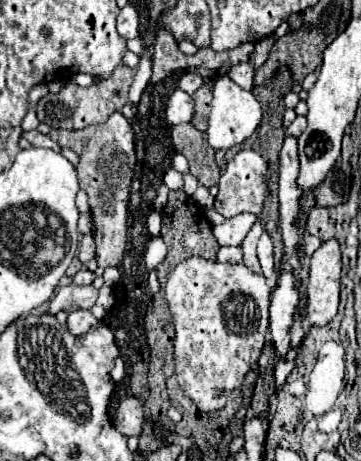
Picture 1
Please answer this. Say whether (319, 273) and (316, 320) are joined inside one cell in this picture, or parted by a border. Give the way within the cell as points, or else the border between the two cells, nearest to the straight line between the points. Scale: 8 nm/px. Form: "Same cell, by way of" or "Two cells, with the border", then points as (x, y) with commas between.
Same cell, by way of (319, 317)

